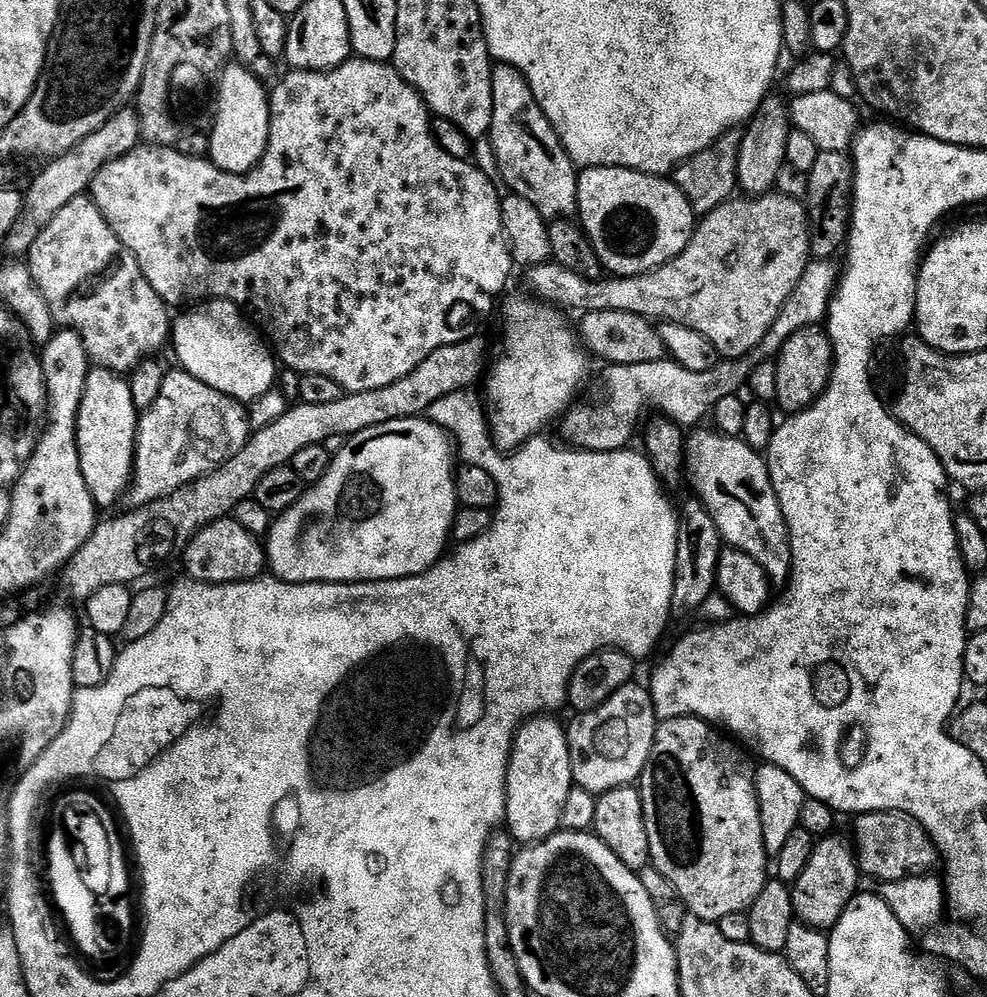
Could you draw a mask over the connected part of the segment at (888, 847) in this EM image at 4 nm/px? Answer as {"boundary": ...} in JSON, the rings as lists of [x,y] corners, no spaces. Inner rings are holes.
{"boundary":[[[866,812],[855,817],[856,844],[854,856],[860,865],[861,873],[865,877],[873,876],[879,882],[899,882],[909,875],[908,868],[928,868],[938,860],[938,850],[932,843],[927,832],[916,820],[912,820],[901,812]]]}

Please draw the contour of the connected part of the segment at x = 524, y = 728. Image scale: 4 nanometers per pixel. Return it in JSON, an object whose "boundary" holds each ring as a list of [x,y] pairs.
{"boundary":[[[537,714],[525,719],[517,728],[512,742],[512,754],[508,758],[508,797],[506,798],[506,825],[512,836],[524,846],[537,844],[548,836],[561,831],[560,819],[564,816],[564,807],[568,804],[568,795],[574,792],[572,767],[568,750],[568,736],[565,725],[559,724],[552,714]]]}

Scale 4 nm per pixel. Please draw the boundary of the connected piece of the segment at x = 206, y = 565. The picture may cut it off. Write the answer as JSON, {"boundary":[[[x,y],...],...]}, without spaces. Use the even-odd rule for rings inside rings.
{"boundary":[[[234,518],[215,520],[207,524],[200,532],[196,533],[191,540],[185,543],[182,549],[184,555],[184,568],[193,580],[200,580],[203,584],[236,584],[240,580],[255,580],[261,575],[260,571],[266,568],[266,548],[260,544],[253,533],[247,532]]]}

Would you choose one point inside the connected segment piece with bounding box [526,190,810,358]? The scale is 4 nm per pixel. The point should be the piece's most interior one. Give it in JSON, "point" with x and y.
{"point":[729,282]}

